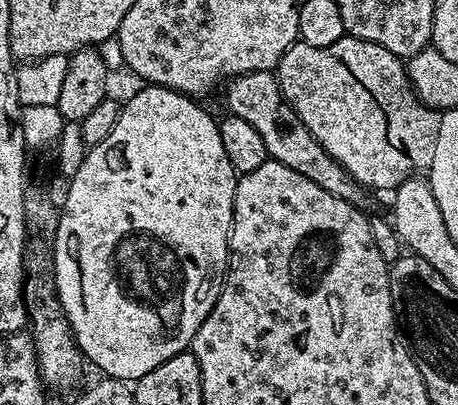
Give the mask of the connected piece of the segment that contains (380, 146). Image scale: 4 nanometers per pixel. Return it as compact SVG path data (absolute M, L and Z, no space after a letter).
M348 36L335 40L335 44L327 44L327 48L315 48L311 44L298 40L281 57L281 63L275 68L275 73L283 96L291 104L291 108L299 116L299 120L303 122L307 132L311 132L311 136L323 147L327 156L334 158L359 185L368 188L370 191L389 190L388 192L393 192L407 179L424 175L431 168L431 160L435 160L435 140L439 136L441 114L434 107L426 106L421 101L421 97L414 92L413 85L409 83L409 71L406 63L397 55L387 52L387 48L383 48L379 44L371 44L367 40Z

